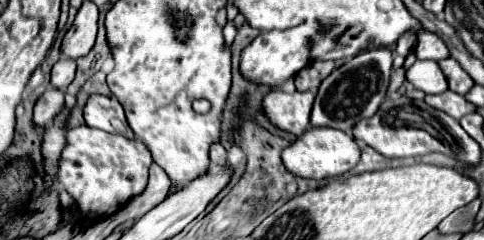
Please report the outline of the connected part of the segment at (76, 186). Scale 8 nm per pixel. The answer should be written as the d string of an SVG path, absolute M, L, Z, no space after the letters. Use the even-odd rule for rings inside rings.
M81 125L67 131L67 145L57 163L57 179L77 201L85 217L97 215L101 219L119 211L145 189L151 161L153 159L143 143Z

